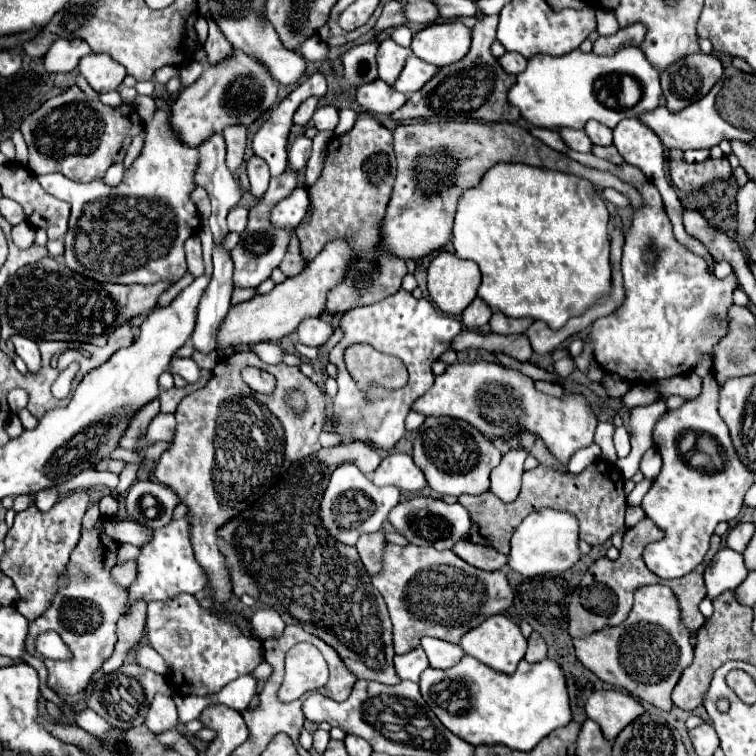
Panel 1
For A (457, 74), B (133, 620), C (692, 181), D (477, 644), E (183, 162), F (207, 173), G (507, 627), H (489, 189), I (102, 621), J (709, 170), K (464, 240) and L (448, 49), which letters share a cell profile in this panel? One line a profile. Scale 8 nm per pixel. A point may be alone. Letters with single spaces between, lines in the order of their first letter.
A
B
C J
D G
E
F
H K
I
L

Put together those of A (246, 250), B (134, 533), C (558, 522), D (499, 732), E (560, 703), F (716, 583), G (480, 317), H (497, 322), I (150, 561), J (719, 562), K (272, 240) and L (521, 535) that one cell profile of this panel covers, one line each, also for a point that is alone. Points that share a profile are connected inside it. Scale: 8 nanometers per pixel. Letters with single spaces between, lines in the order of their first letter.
A K
B
C L
D E
F J
G
H
I

